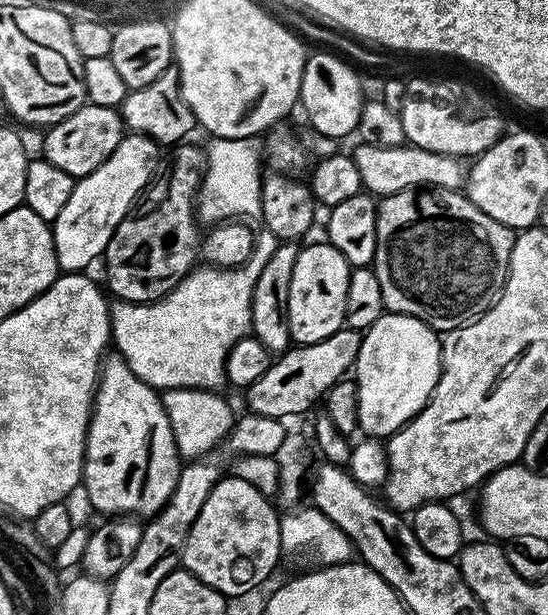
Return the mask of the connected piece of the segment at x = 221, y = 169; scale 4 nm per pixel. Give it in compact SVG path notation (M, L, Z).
M223 137L213 138L209 143L210 146L205 146L206 154L206 171L202 175L202 183L198 186L198 195L196 198L196 216L199 222L206 223L229 223L235 219L250 219L246 217L254 217L254 219L262 216L262 179L264 168L262 169L262 161L264 165L264 145L258 137L245 137L244 139L224 139Z

